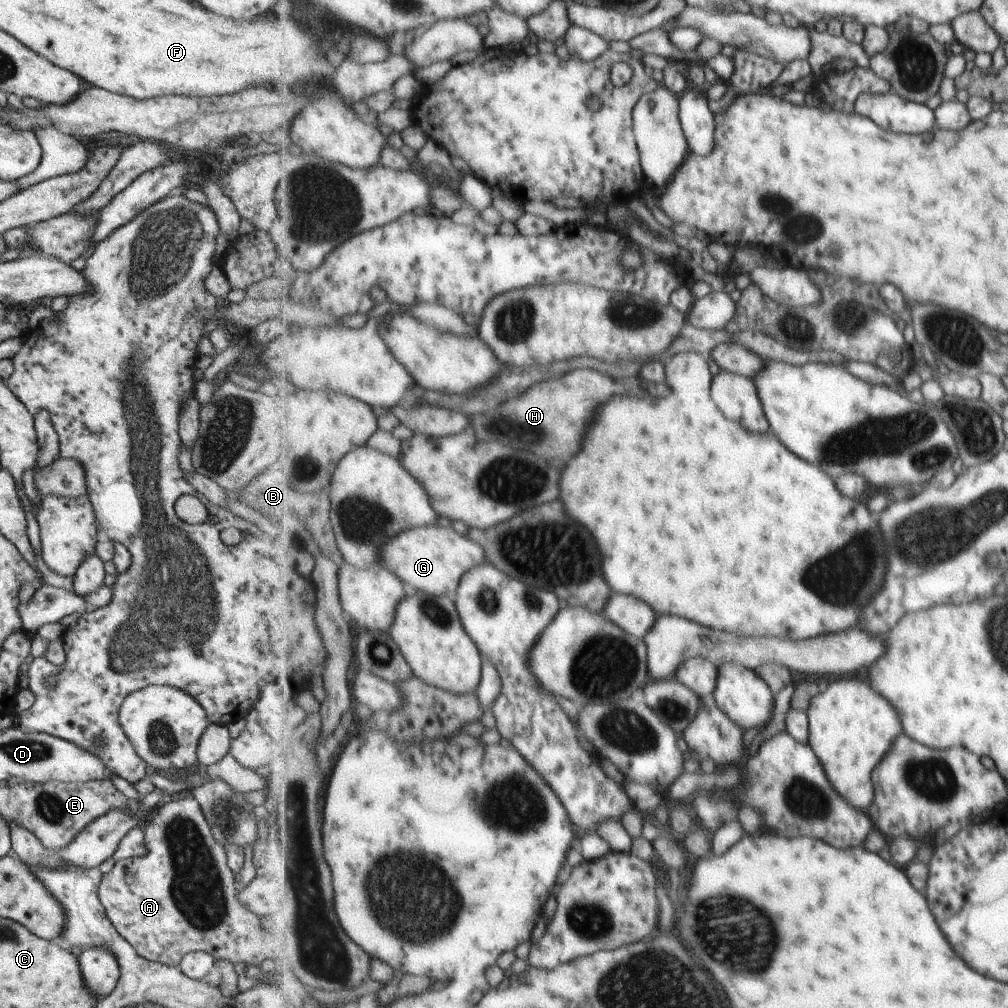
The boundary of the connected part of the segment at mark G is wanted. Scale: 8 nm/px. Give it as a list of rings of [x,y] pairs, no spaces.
[[[434,523],[401,531],[393,539],[387,540],[382,546],[380,556],[382,566],[400,576],[409,591],[425,591],[437,596],[447,595],[454,601],[463,578],[475,567],[482,567],[487,563],[481,545],[458,534],[450,526],[437,526]]]

